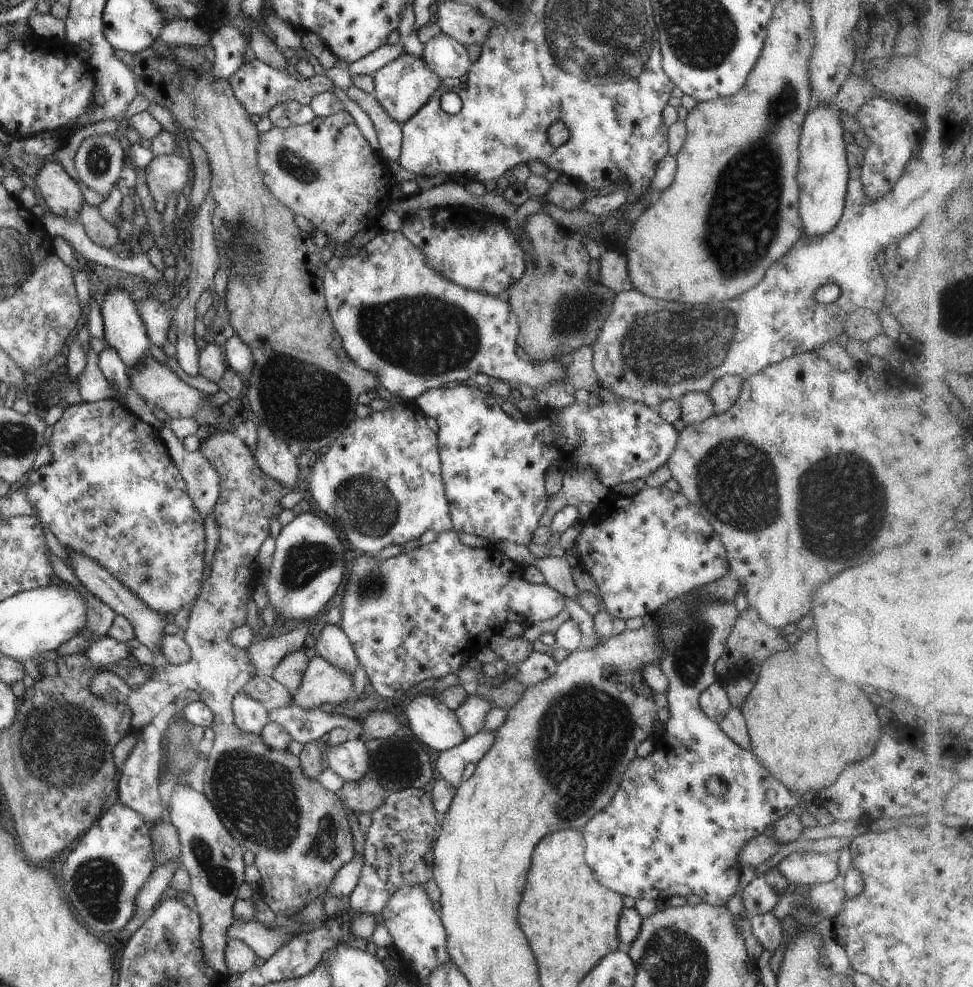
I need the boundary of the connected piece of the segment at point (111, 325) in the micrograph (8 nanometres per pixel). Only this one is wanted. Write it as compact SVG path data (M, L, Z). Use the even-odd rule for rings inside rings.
M113 287L103 296L100 315L102 316L104 328L103 338L107 342L107 346L117 352L117 356L123 362L125 369L138 367L143 362L143 358L149 355L149 341L146 335L146 328L138 313L137 303L134 303L129 298L127 292Z

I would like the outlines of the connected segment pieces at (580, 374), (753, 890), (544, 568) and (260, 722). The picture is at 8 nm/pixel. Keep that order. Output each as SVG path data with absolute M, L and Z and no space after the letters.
M582 345L572 352L566 368L565 382L588 393L598 386L598 379L592 368L592 351L589 345Z
M757 877L749 881L741 894L741 903L747 919L771 911L779 899L779 892L773 886L769 886L765 879Z
M563 557L536 558L533 566L543 575L545 584L550 588L565 597L577 600L579 591L572 583L572 569Z
M235 694L231 700L234 726L244 734L259 735L265 724L268 724L268 711L243 694Z

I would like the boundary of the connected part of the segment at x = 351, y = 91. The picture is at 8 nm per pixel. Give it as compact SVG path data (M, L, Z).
M350 85L346 90L347 97L369 117L377 133L379 156L384 162L397 161L400 156L402 133L400 125L387 117L383 108L375 101L371 93L365 93Z

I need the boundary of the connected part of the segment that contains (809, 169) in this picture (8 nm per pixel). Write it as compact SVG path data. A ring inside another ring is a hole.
M827 104L811 105L800 130L799 162L795 174L795 182L799 188L799 223L802 235L807 238L831 233L841 216L849 170L842 134L839 112Z

